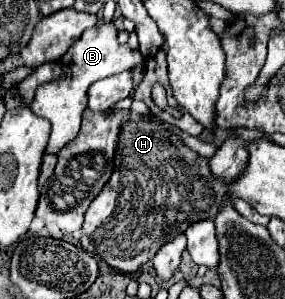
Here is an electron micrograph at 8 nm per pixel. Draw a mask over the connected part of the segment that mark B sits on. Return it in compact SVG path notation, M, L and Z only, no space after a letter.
M114 21L96 25L88 31L82 33L82 37L68 49L68 53L60 59L62 75L60 79L42 83L36 89L36 97L30 103L30 109L34 115L42 115L44 119L50 121L52 131L50 131L50 141L46 145L46 153L58 153L68 141L72 141L78 131L80 131L80 121L82 121L82 111L86 109L88 103L88 87L104 77L134 69L144 63L144 57L140 51L130 49L128 45L118 43L118 29Z

